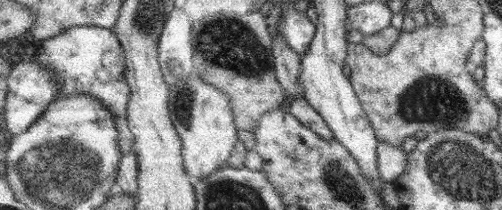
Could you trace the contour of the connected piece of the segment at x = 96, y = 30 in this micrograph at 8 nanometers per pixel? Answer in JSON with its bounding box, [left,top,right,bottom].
[35,27,136,156]

